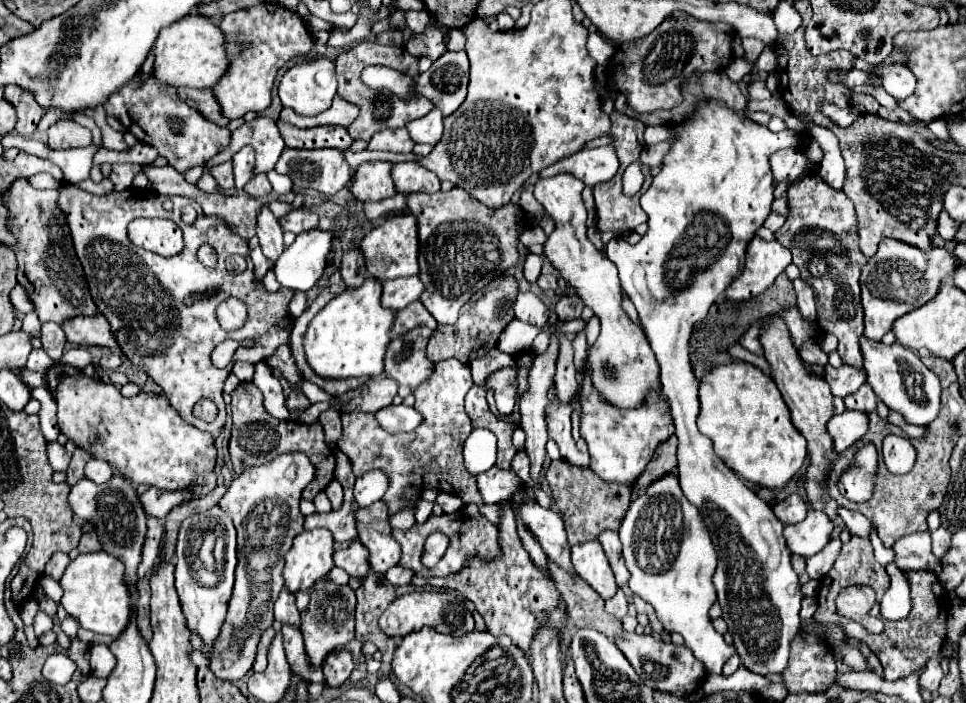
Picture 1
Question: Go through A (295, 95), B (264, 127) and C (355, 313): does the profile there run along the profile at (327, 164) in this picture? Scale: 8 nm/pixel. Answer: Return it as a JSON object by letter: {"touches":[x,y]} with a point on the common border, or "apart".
{"A":"apart","B":{"touches":[278,158]},"C":"apart"}

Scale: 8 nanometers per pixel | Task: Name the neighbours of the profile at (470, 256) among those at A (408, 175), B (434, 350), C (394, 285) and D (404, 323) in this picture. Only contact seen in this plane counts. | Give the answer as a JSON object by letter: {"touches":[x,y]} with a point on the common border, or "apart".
{"A":{"touches":[423,191]},"B":{"touches":[450,323]},"C":{"touches":[423,284]},"D":{"touches":[429,311]}}

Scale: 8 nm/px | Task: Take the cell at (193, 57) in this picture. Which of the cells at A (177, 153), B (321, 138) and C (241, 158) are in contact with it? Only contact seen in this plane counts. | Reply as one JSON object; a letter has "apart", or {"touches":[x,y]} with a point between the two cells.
{"A":{"touches":[163,83]},"B":"apart","C":"apart"}

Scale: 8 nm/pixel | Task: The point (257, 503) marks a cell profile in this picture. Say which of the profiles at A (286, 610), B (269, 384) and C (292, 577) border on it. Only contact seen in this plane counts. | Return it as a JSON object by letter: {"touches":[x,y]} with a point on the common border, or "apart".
{"A":{"touches":[274,602]},"B":"apart","C":{"touches":[285,555]}}

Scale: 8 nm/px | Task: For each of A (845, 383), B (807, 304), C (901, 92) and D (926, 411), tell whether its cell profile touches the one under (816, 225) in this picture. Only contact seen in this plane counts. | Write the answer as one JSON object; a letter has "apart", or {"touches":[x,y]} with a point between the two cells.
{"A":{"touches":[852,365]},"B":{"touches":[814,297]},"C":"apart","D":{"touches":[861,350]}}

